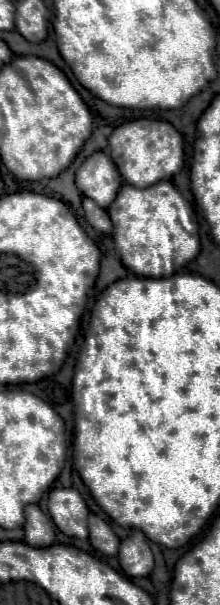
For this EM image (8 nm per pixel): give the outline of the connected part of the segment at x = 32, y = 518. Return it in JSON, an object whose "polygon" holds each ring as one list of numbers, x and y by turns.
{"polygon":[[36,504,26,506,24,514,26,514,26,526,24,526,26,544,38,546,38,548,54,544,54,522,52,522,52,518,48,514,44,514]]}

